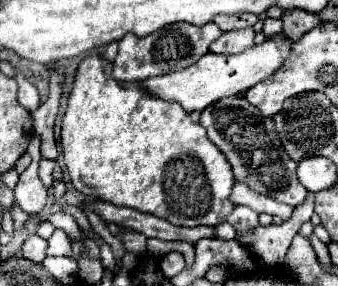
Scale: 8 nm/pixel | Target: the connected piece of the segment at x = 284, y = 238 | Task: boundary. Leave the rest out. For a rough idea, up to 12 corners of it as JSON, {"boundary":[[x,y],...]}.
{"boundary":[[314,194],[288,222],[238,234],[268,266],[284,262],[292,238],[314,214]]}

